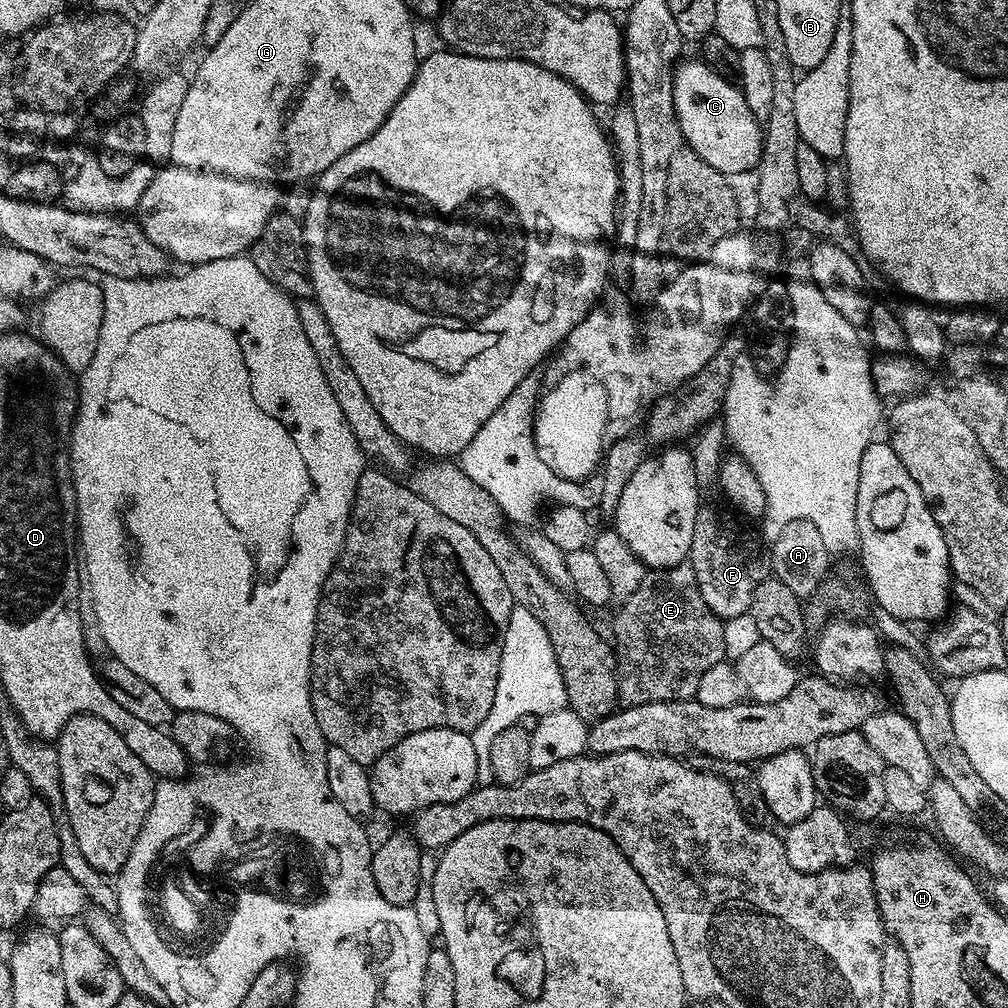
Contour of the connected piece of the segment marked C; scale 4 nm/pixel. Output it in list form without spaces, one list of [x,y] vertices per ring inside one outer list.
[[[688,60],[675,65],[672,73],[672,93],[674,94],[674,110],[678,118],[680,133],[684,136],[684,144],[692,148],[702,162],[714,166],[723,176],[735,178],[743,172],[748,172],[760,163],[760,156],[764,153],[764,130],[761,121],[746,106],[746,98],[740,93],[739,87],[732,84],[724,76],[719,76],[708,64],[700,60]]]

